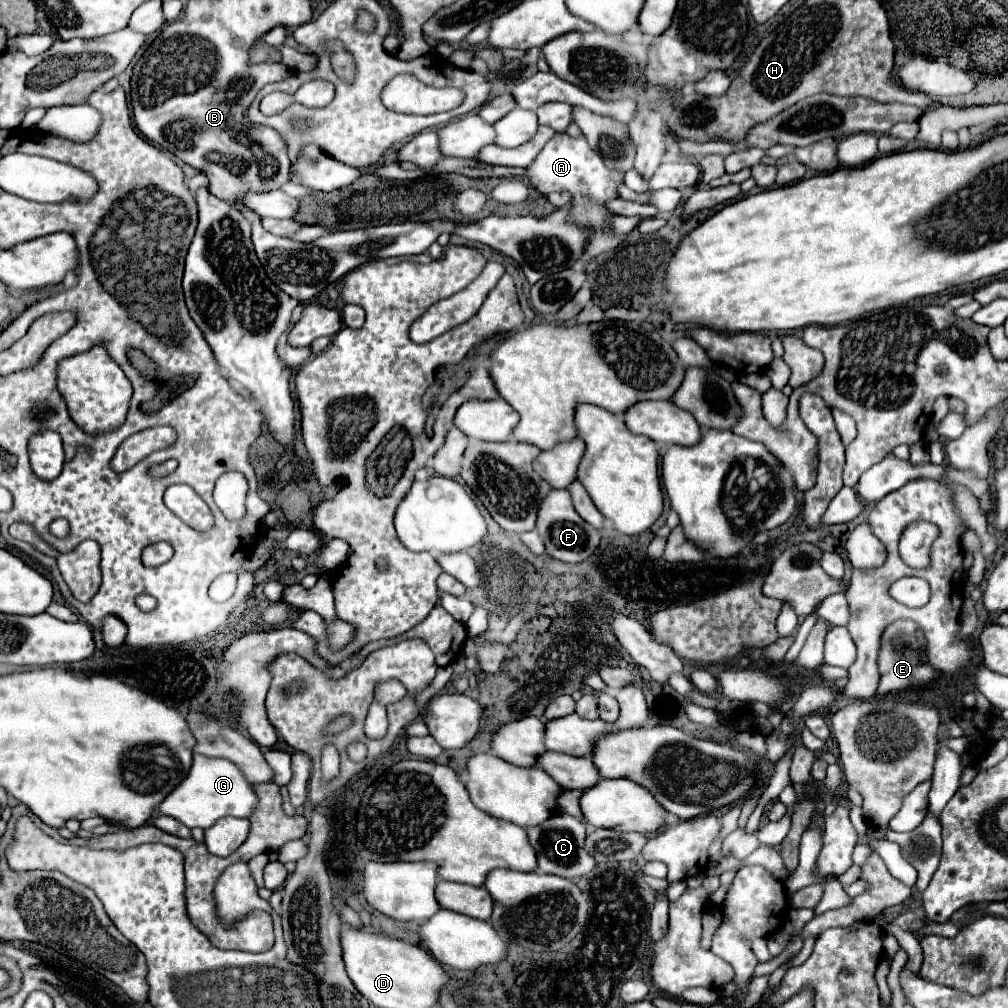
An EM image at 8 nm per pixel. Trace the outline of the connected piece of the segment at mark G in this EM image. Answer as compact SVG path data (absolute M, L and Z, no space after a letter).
M195 755L191 773L183 779L183 785L177 785L165 801L159 805L159 813L169 815L173 819L179 819L189 829L201 827L209 829L215 825L221 817L251 817L251 813L257 807L257 795L251 787L251 783L245 779L245 775L239 771L237 765L233 765L227 759L213 759L205 755Z

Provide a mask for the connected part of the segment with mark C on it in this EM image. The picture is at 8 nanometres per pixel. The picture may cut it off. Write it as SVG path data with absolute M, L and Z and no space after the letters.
M555 813L551 821L537 825L535 829L527 829L531 845L537 849L539 873L551 873L565 879L575 879L587 875L595 867L595 859L585 851L585 823L567 813Z

